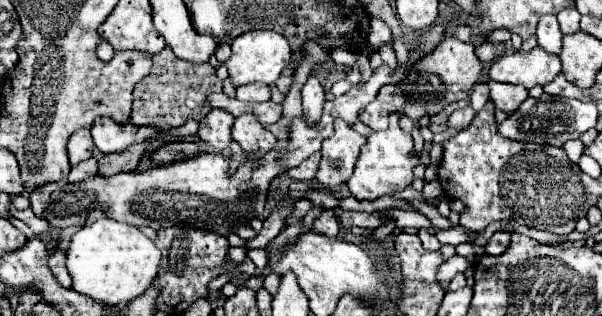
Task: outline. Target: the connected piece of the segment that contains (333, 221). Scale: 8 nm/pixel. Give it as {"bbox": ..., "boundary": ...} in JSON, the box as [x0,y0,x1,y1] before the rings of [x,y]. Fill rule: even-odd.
{"bbox":[313,209,339,237],"boundary":[[[325,209],[319,219],[313,223],[313,231],[319,235],[327,235],[327,237],[337,237],[339,233],[339,221],[337,215],[331,209]]]}

